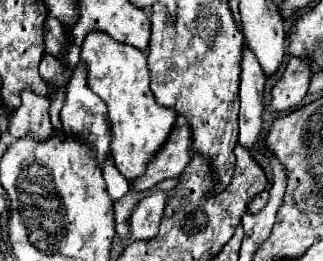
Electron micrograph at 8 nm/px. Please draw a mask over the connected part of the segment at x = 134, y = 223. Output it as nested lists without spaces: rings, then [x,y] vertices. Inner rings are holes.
[[[152,192],[138,204],[138,208],[130,216],[132,240],[150,240],[154,238],[154,234],[158,234],[164,206],[166,206],[164,192]]]

